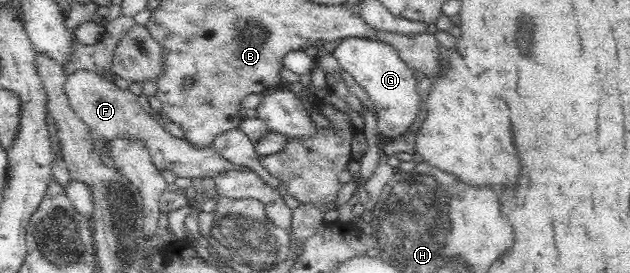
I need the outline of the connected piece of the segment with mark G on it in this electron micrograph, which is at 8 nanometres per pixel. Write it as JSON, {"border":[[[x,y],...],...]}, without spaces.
{"border":[[[347,37],[339,41],[334,56],[339,66],[353,76],[375,105],[378,136],[393,138],[406,133],[416,121],[421,105],[426,103],[417,91],[414,71],[401,60],[398,52],[383,41]]]}

